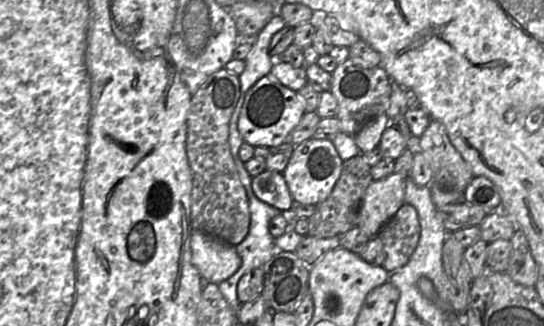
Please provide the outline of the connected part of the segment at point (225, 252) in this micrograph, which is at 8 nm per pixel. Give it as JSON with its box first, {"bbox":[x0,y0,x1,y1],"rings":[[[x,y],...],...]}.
{"bbox":[191,230,242,285],"rings":[[[196,230],[191,233],[191,253],[201,277],[216,285],[234,275],[242,263],[234,246]]]}

